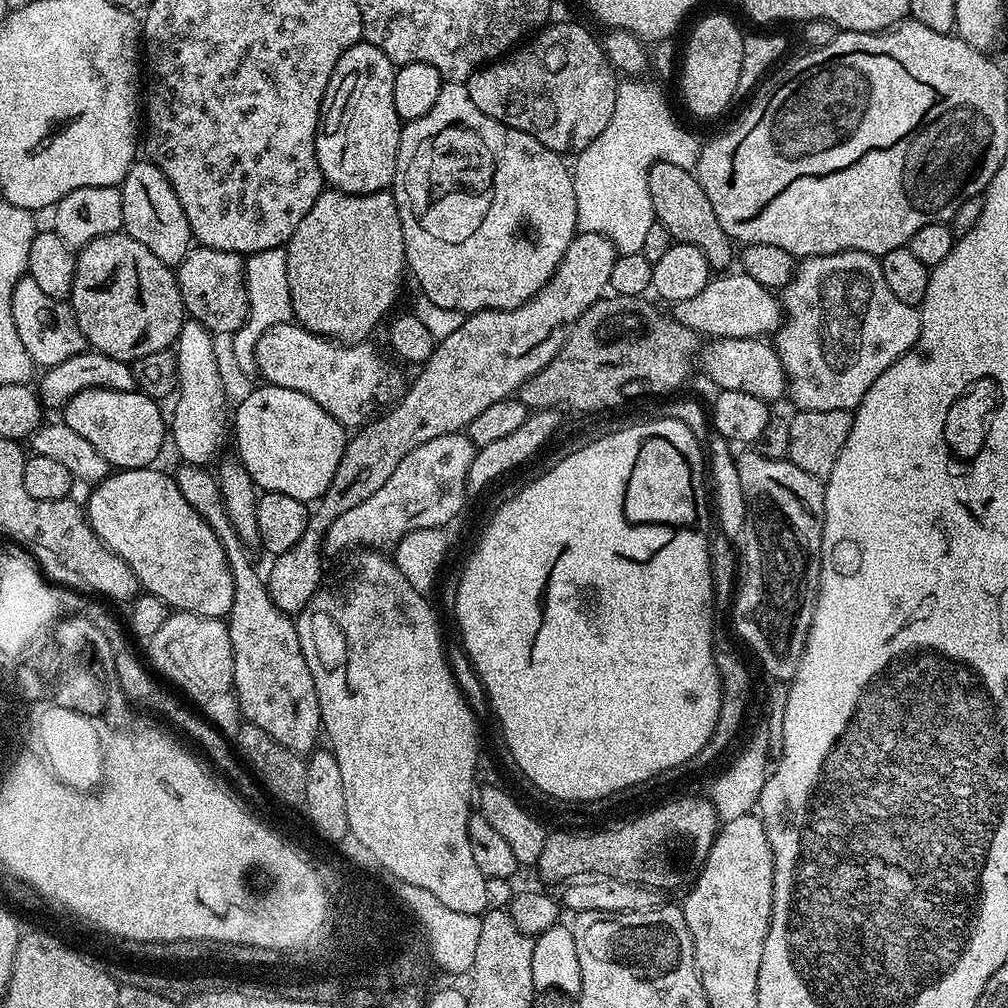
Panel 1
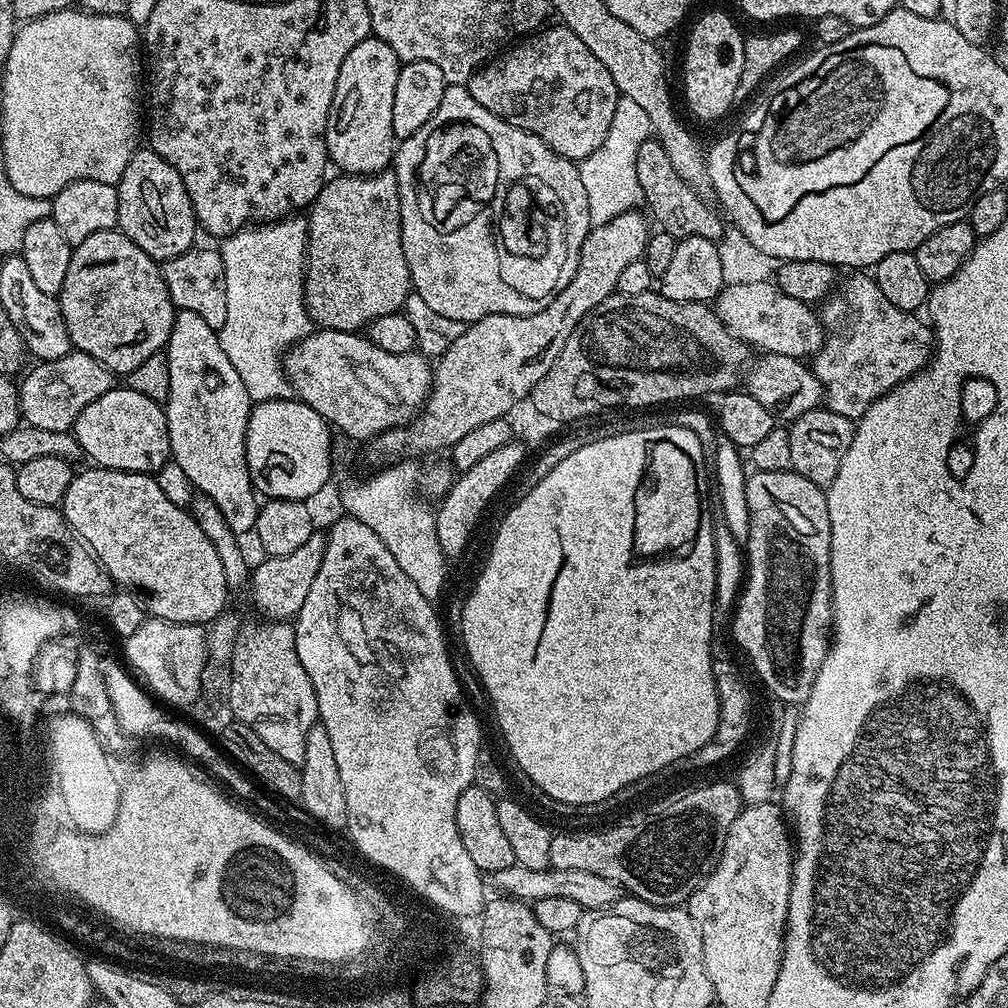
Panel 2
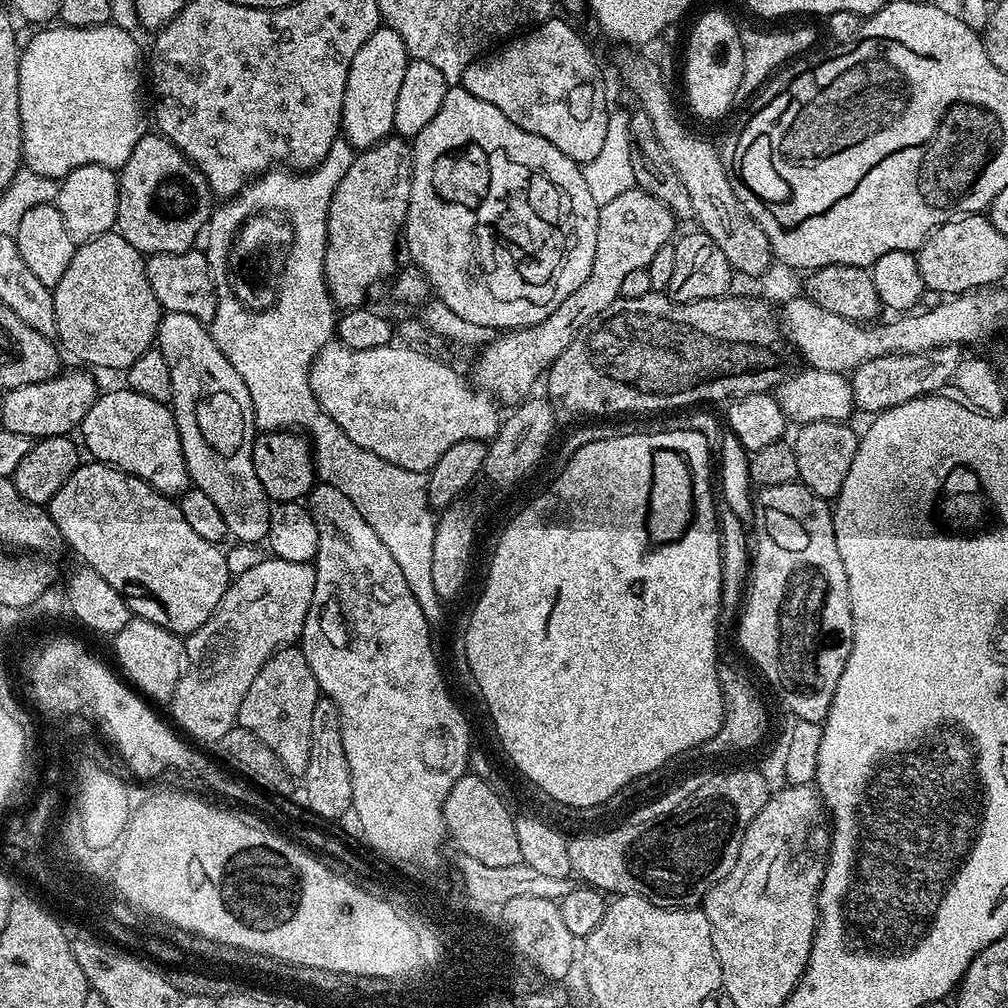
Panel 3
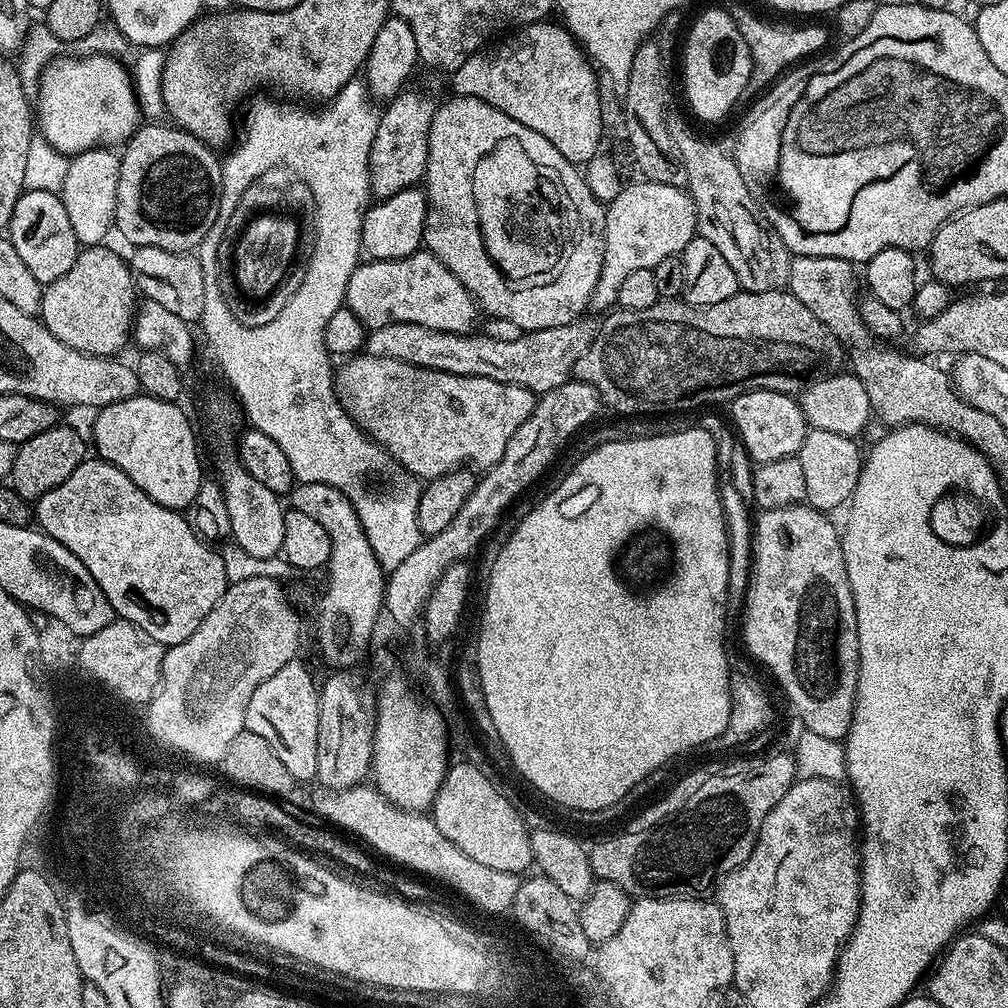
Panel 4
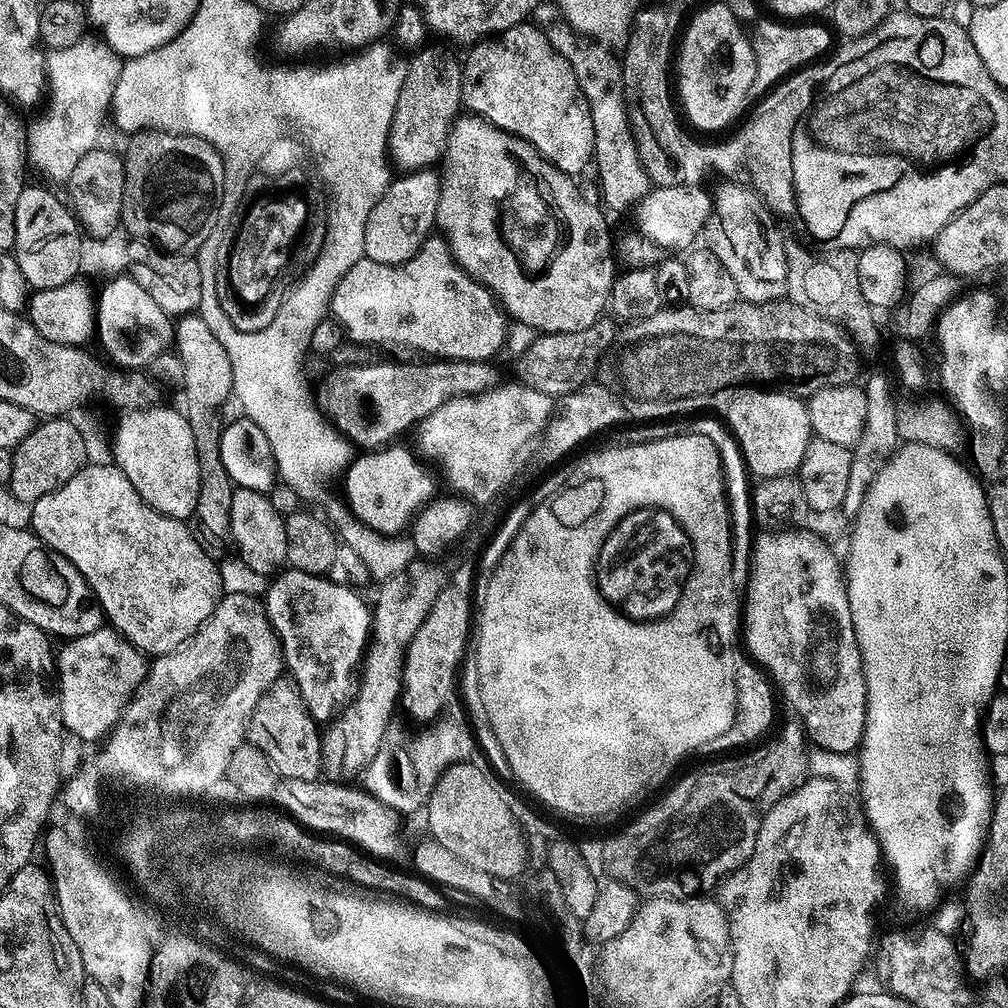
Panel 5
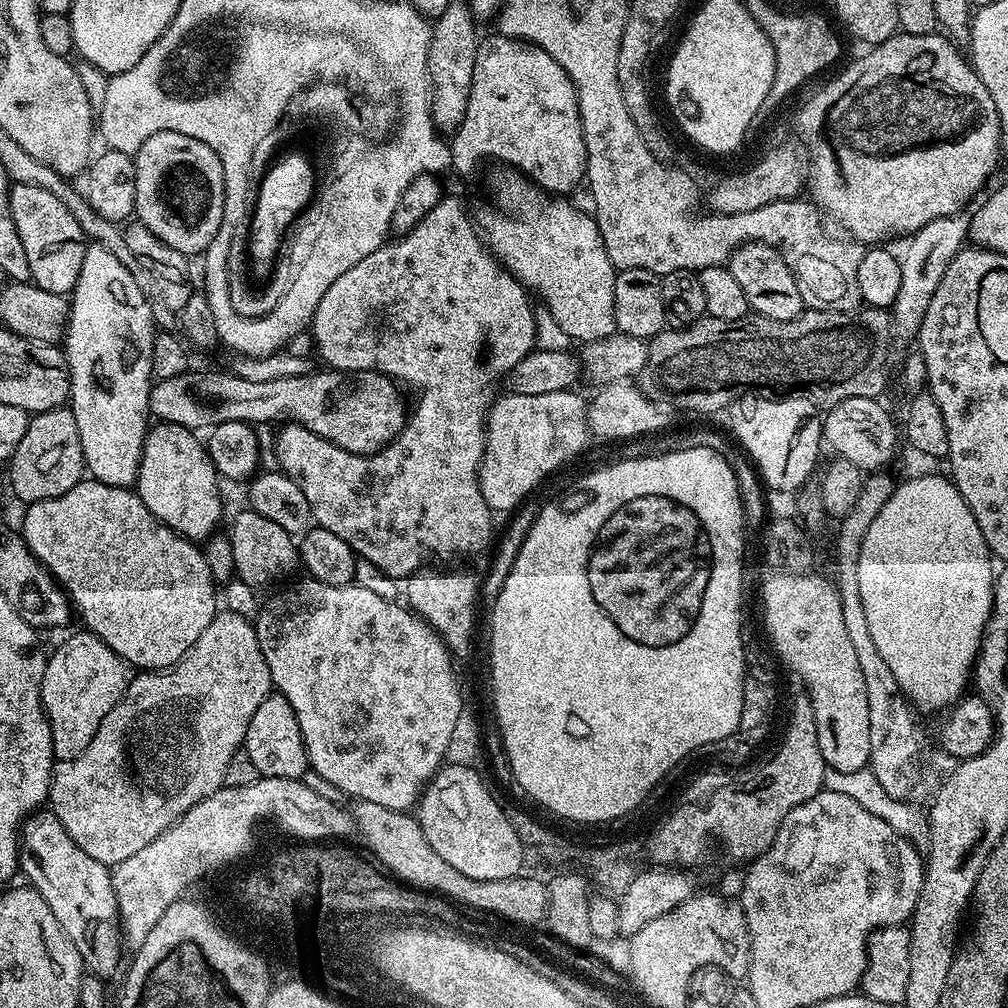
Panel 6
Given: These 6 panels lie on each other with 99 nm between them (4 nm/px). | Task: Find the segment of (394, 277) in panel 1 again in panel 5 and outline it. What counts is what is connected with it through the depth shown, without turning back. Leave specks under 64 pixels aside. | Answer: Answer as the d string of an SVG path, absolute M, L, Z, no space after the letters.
M446 46L421 47L410 58L407 77L402 84L390 135L390 156L404 170L427 169L435 165L448 150L452 125L462 112L461 59Z

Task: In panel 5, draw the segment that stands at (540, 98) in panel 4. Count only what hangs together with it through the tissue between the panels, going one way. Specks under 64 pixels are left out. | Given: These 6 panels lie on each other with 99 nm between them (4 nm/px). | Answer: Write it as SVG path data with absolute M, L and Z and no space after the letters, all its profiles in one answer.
M532 22L516 24L497 36L477 40L467 52L468 57L462 60L462 104L471 115L526 141L549 163L573 178L593 163L594 122L590 118L590 106L578 86L578 78L574 78L574 70L570 70L570 62L554 50L543 27L535 28Z

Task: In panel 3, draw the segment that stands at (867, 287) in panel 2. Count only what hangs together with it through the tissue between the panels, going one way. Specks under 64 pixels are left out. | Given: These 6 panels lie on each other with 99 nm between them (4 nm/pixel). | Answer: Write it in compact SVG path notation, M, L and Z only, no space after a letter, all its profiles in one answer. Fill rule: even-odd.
M927 352L918 354L894 354L874 358L858 366L851 373L852 402L857 409L871 414L887 412L889 408L898 406L902 402L912 400L915 396L932 394L941 390L952 390L954 385L960 384L960 376L946 376L944 369L936 370L936 364L928 364L924 360ZM924 376L932 376L930 380L924 380Z

